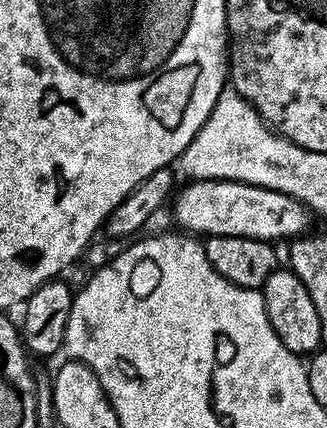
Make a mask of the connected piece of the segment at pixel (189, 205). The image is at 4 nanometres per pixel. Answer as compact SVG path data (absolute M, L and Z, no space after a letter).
M223 179L189 181L192 182L181 193L179 190L174 197L175 224L189 234L204 233L205 238L234 235L280 243L283 237L295 239L309 228L307 225L310 211L306 206L301 201L294 200L293 197L274 191L271 187L247 185L244 181Z

